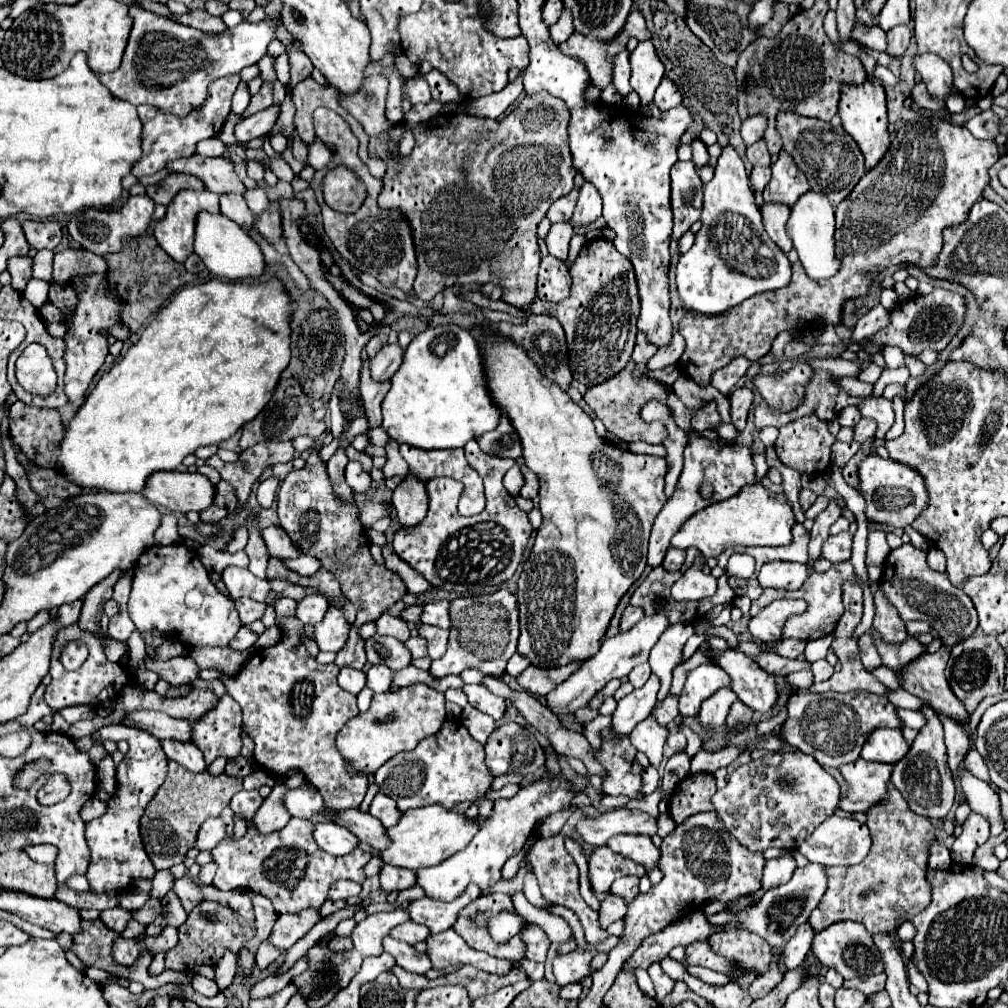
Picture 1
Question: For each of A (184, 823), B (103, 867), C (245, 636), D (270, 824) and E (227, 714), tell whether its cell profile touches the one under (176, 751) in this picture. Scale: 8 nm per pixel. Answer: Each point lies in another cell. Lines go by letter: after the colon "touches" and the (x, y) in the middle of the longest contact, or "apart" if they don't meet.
A: touches (185, 768)
B: touches (164, 750)
C: apart
D: apart
E: touches (201, 751)

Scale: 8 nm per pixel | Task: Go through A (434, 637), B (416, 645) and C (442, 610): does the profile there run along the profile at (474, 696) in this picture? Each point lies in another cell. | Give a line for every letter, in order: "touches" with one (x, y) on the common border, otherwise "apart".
A: apart
B: apart
C: apart

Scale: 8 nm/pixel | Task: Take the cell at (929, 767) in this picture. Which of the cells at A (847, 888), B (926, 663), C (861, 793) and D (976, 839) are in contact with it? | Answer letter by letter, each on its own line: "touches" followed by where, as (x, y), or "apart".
A: touches (908, 803)
B: touches (931, 705)
C: touches (891, 773)
D: apart

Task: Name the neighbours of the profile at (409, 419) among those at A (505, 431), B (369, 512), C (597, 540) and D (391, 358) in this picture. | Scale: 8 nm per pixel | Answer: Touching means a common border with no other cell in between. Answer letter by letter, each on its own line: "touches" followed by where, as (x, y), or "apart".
A: touches (493, 430)
B: apart
C: touches (488, 383)
D: touches (399, 366)

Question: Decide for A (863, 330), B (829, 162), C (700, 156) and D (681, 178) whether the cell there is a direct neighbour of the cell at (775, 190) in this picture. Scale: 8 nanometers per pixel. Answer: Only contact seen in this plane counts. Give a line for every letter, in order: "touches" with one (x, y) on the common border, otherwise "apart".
A: apart
B: touches (798, 167)
C: apart
D: apart

